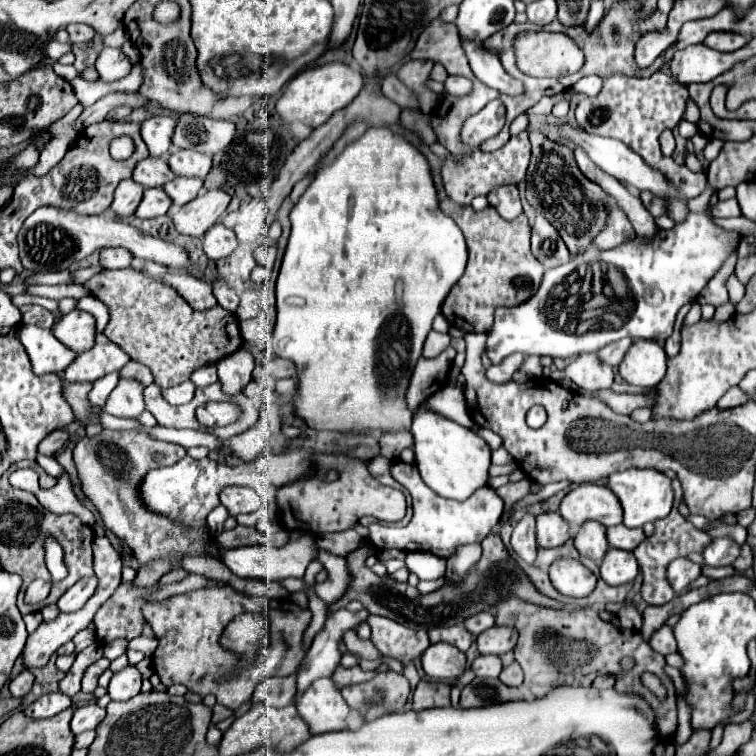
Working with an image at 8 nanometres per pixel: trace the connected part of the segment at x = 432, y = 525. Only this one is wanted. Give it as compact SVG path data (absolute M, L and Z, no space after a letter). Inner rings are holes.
M394 460L390 464L390 472L394 480L400 480L400 484L412 494L414 500L414 516L406 528L388 528L386 524L374 522L368 526L370 534L366 542L374 546L376 550L386 550L386 548L400 548L400 550L422 550L422 552L432 552L434 556L448 558L456 552L458 546L462 544L472 544L472 542L482 542L494 524L498 524L502 512L504 512L504 502L502 498L488 486L478 488L468 500L450 500L442 498L436 492L432 492L420 478L418 468L414 464L406 464L402 460Z

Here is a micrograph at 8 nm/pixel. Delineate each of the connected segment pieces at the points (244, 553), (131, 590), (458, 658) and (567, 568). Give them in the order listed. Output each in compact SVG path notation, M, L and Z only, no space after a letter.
M294 532L290 542L282 548L274 548L268 544L262 546L244 546L234 549L227 549L224 556L224 564L242 578L260 578L260 580L282 580L282 578L304 578L306 566L314 560L316 546L314 546L314 536L304 534L304 532Z
M174 568L172 572L164 574L164 576L162 576L154 586L150 586L150 588L134 586L134 582L124 582L124 584L120 584L118 590L110 596L110 600L108 600L108 602L96 612L96 616L94 616L96 640L98 640L102 646L106 646L106 644L110 644L110 642L116 640L116 638L132 640L132 638L140 636L142 630L144 630L144 626L146 626L146 618L142 616L142 606L144 606L146 602L152 602L150 596L152 596L160 586L166 586L166 584L172 584L172 582L180 582L180 580L184 580L186 576L190 576L190 572L186 572L184 568Z
M438 642L428 646L422 654L422 670L434 680L454 680L466 670L466 656L462 650L446 642Z
M560 558L550 566L550 580L560 594L574 598L590 596L596 588L596 576L572 558Z

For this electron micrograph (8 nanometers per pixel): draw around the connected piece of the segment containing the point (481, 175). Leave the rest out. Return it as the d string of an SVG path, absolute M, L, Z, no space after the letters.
M520 132L518 136L512 136L500 150L484 154L484 152L476 152L470 150L468 156L464 158L464 164L456 164L456 160L448 160L442 168L442 182L446 188L446 194L450 200L454 200L456 204L464 204L470 206L470 200L476 196L488 196L488 192L492 192L498 186L504 184L514 184L518 186L524 176L526 176L526 168L528 168L528 160L530 160L530 142L528 142L528 132Z

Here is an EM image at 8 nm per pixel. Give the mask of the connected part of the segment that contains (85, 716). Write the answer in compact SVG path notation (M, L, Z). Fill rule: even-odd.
M88 704L88 706L80 706L74 710L74 718L72 718L72 732L80 734L86 730L94 730L102 718L106 716L106 710L96 706L96 704Z

